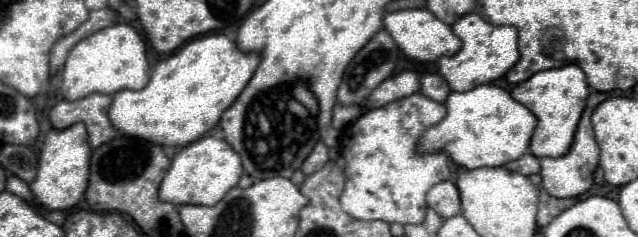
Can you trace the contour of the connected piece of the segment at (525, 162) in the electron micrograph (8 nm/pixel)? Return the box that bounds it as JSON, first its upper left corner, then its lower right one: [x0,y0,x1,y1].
[504,152,540,176]

